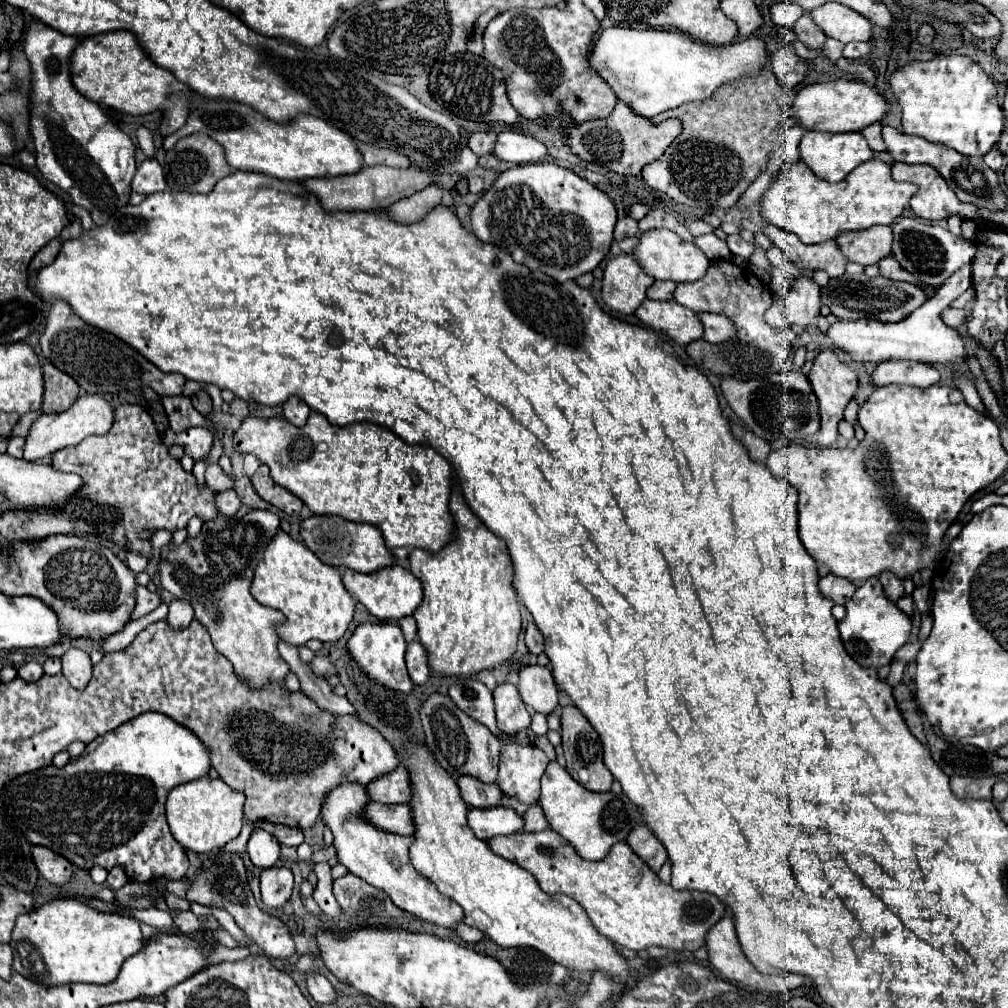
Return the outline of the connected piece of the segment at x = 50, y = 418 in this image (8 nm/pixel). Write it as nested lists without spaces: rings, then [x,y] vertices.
[[[81,394],[69,410],[65,410],[61,414],[41,414],[33,422],[29,436],[25,440],[25,456],[23,458],[29,462],[35,462],[35,460],[41,460],[45,456],[51,456],[53,452],[57,452],[61,448],[75,446],[91,434],[107,434],[111,428],[111,422],[113,422],[113,408],[103,400],[103,396]]]

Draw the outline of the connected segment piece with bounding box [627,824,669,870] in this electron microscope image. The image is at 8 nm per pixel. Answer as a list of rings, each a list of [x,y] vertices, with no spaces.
[[[639,824],[637,828],[633,828],[633,832],[627,836],[627,844],[653,870],[659,870],[669,858],[667,852],[665,852],[665,846],[661,844],[661,840],[653,838],[649,828],[645,828],[645,824]]]

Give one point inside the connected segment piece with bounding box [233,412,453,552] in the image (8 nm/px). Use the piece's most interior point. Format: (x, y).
(363, 473)

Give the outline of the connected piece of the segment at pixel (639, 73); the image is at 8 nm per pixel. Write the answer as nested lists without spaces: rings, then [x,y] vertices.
[[[605,28],[593,44],[589,68],[595,70],[637,114],[653,118],[687,102],[707,100],[725,82],[755,74],[765,64],[765,44],[745,38],[725,48],[713,48],[691,40],[681,32]]]

